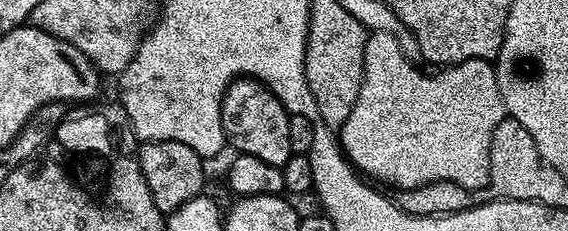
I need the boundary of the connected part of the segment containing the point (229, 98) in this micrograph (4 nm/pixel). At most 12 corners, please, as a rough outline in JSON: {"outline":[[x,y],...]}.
{"outline":[[236,78],[221,122],[236,153],[278,168],[289,113],[266,83]]}

